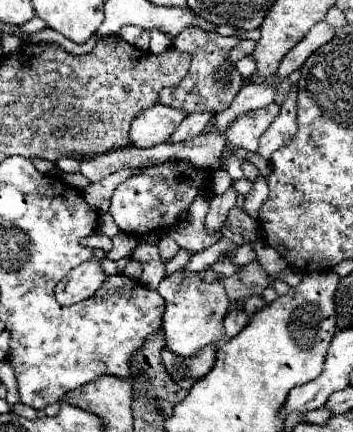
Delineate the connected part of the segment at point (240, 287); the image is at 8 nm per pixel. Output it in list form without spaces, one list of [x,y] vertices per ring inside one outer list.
[[[258,261],[248,263],[246,267],[238,267],[238,271],[230,277],[222,277],[216,271],[212,271],[210,267],[206,271],[198,273],[202,281],[220,281],[226,289],[226,295],[232,303],[242,303],[246,297],[252,295],[262,295],[262,291],[268,287],[268,275],[264,273],[264,269],[260,267]]]

